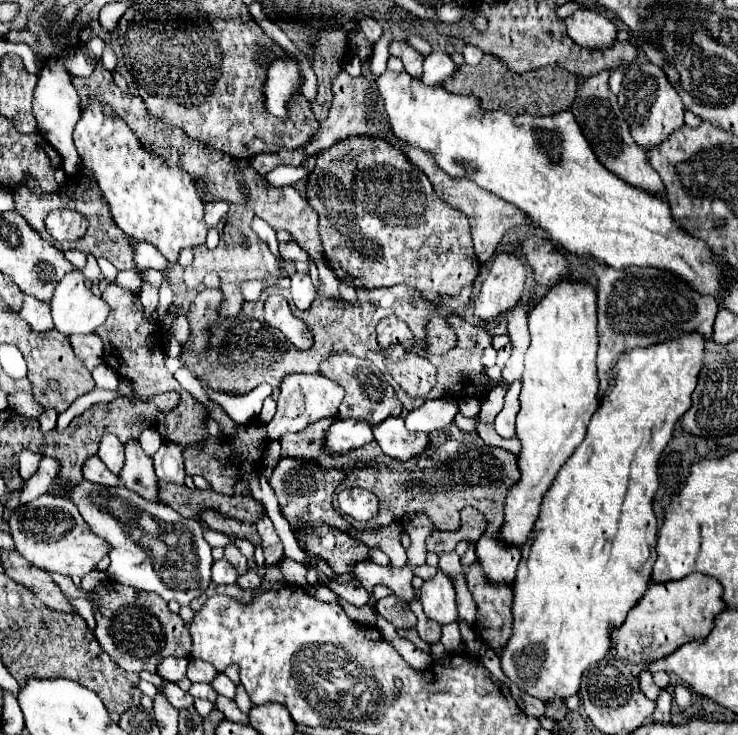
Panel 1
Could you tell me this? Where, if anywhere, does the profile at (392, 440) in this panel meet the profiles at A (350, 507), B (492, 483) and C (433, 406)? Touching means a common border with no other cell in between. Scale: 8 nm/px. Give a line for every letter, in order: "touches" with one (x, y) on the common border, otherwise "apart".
A: apart
B: touches (399, 459)
C: touches (413, 430)

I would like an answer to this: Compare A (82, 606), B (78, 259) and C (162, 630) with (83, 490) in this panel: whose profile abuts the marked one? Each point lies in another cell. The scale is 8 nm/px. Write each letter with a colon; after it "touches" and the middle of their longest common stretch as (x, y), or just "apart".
A: apart
B: apart
C: touches (139, 589)

